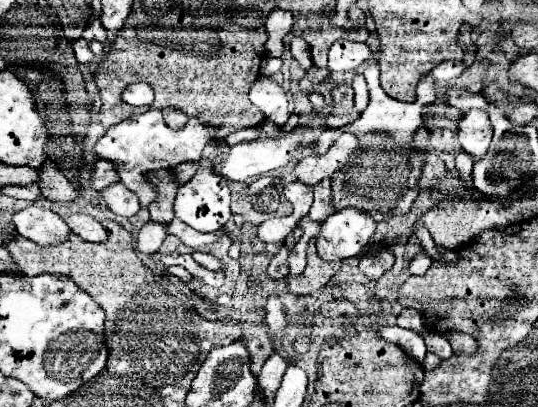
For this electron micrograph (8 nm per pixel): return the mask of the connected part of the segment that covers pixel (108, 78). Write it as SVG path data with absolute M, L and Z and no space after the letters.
M119 30L109 52L97 62L93 70L95 84L101 94L101 104L123 102L121 92L133 82L147 82L155 90L155 108L175 108L183 110L187 116L199 116L203 126L223 128L229 126L233 130L259 126L265 116L253 106L247 98L249 86L243 84L243 92L239 88L231 88L227 80L211 80L211 76L203 76L203 72L191 72L191 68L183 68L183 64L175 64L171 56L163 56L163 52L155 52L155 48L147 48L147 44L127 44L123 40L123 32Z

